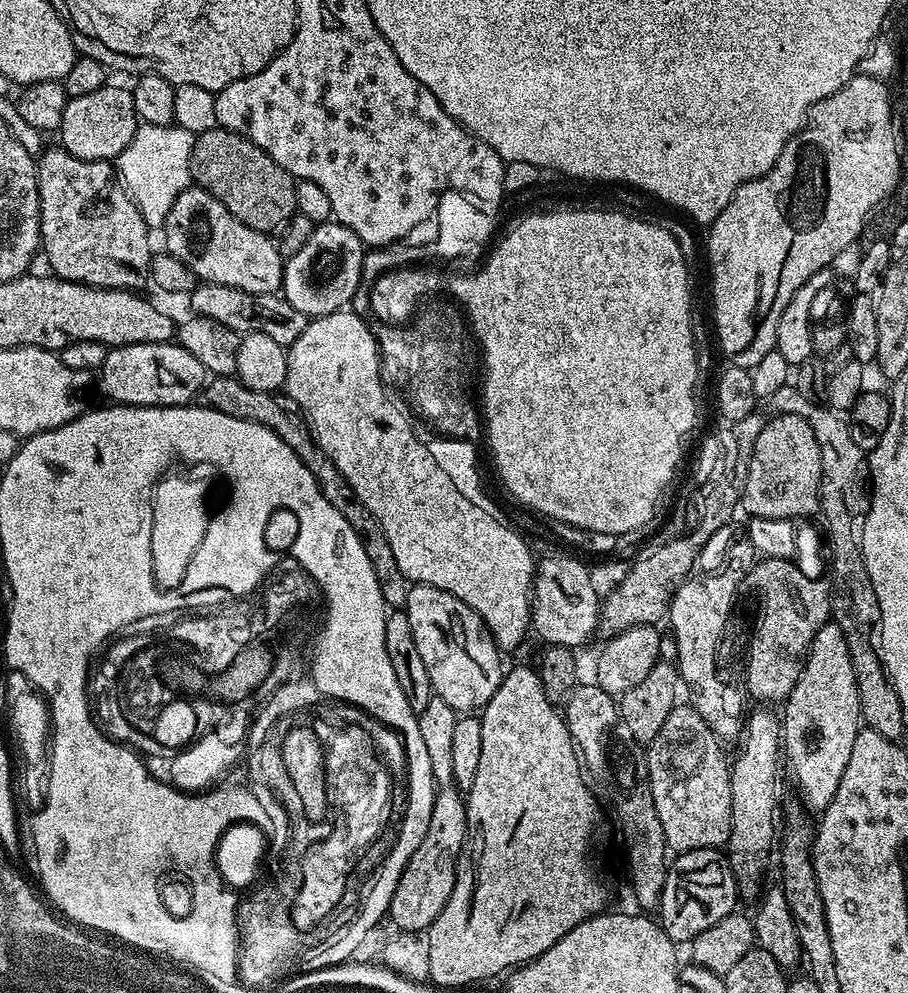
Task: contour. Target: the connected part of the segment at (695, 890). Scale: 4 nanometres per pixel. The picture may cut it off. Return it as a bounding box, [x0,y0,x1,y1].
[658,848,738,944]

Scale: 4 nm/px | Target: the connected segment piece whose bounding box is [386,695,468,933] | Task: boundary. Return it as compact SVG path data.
M437 695L426 702L426 710L416 717L422 743L426 745L426 754L430 757L436 797L430 810L430 826L426 826L426 834L422 842L418 842L418 850L410 854L402 870L402 878L398 878L398 886L394 886L386 913L387 919L392 919L391 923L402 932L423 933L436 921L438 914L442 914L442 906L446 906L454 890L458 858L464 849L464 839L468 837L468 805L452 773L452 736L457 719L458 713Z

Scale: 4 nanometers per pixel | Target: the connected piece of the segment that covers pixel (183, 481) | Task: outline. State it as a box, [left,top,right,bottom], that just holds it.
[150,474,210,588]

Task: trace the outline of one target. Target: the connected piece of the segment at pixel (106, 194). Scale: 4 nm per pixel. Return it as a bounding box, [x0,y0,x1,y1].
[36,146,154,290]

